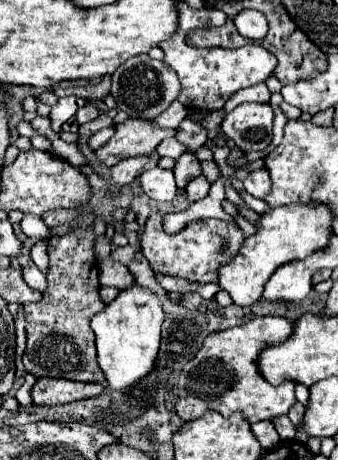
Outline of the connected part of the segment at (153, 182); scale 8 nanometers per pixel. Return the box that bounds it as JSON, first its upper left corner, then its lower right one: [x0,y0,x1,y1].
[139,167,177,201]

